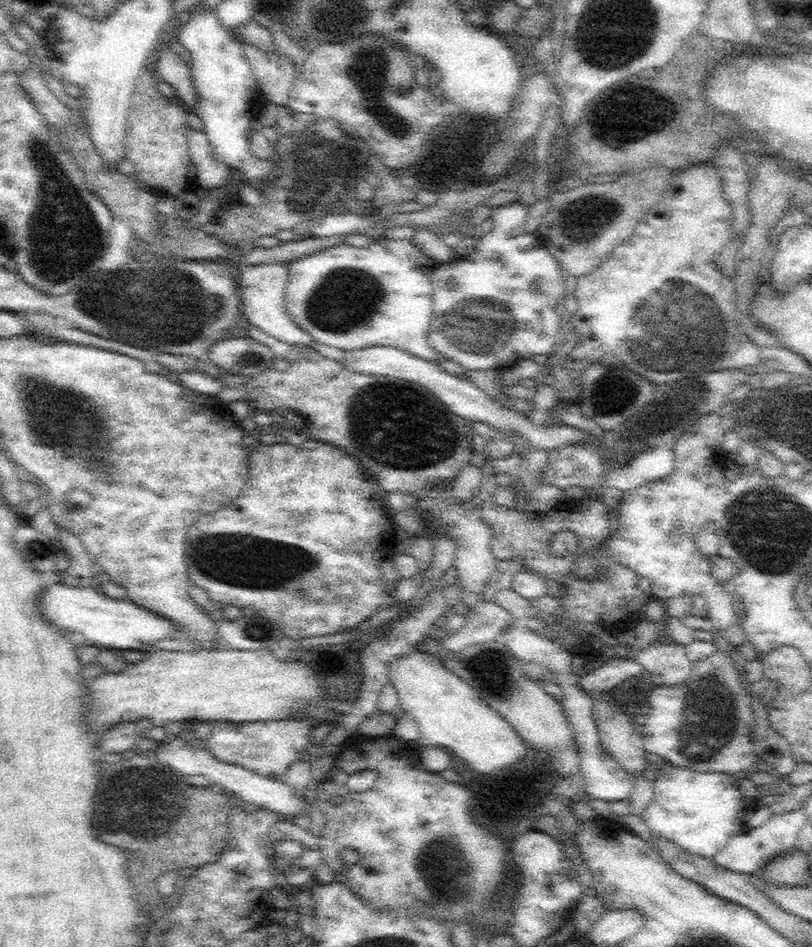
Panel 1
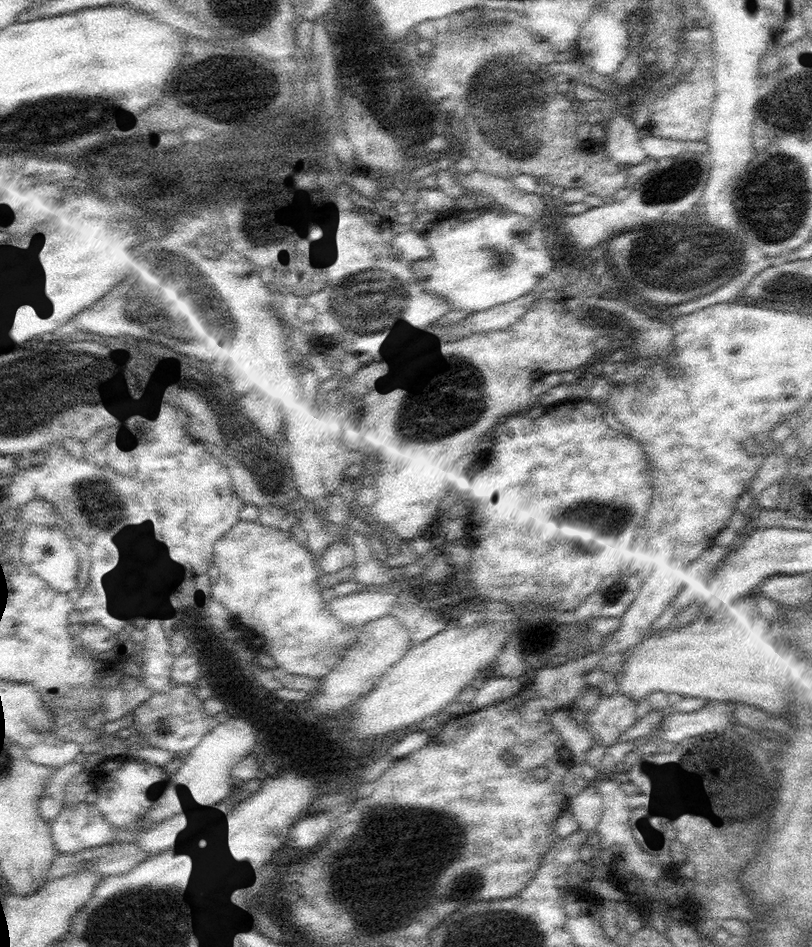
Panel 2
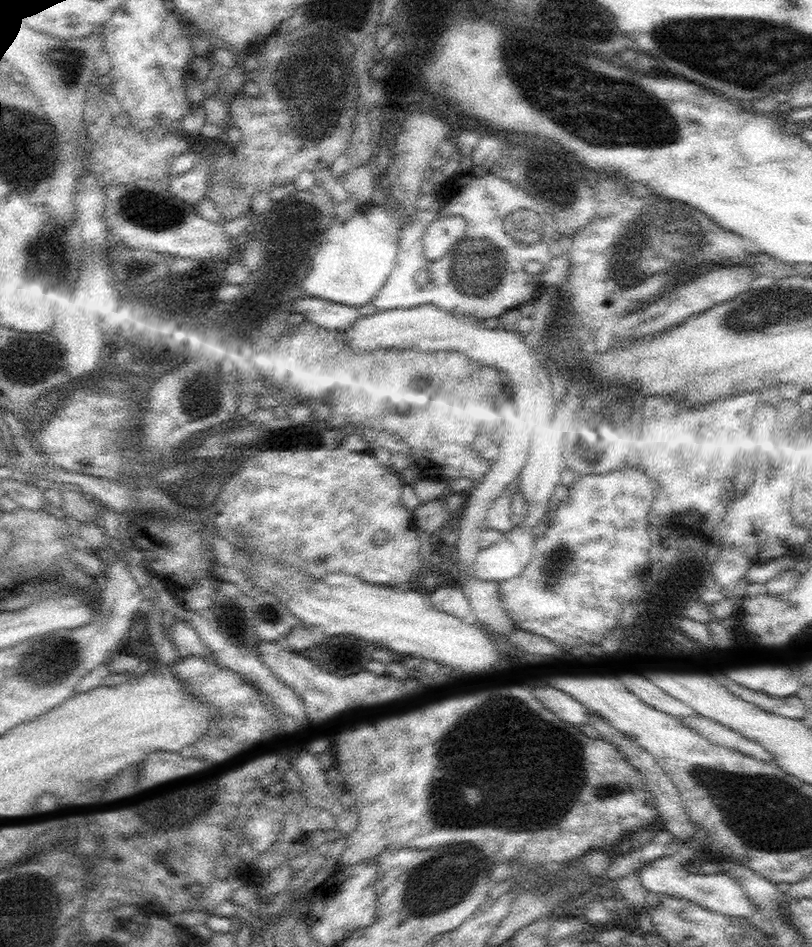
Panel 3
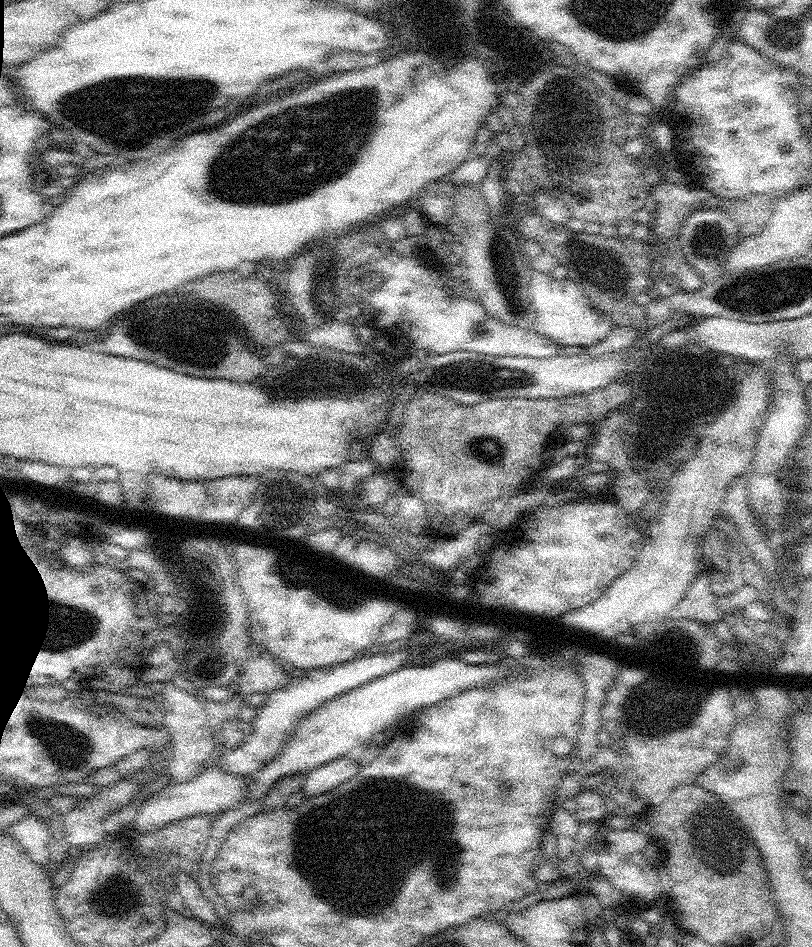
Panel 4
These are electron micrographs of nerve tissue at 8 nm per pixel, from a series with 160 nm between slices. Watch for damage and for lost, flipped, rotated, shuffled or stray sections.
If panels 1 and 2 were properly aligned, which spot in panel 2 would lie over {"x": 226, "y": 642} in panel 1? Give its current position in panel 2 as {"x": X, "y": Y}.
{"x": 632, "y": 611}

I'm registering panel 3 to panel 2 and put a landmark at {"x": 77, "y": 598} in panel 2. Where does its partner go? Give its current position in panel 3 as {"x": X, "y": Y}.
{"x": 801, "y": 543}

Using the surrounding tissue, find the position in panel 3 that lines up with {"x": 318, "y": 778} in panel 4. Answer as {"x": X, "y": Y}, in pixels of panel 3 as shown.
{"x": 553, "y": 691}

